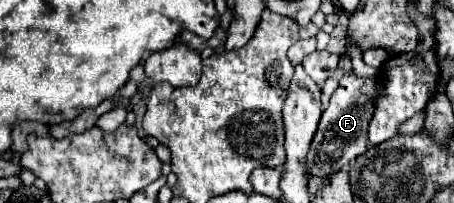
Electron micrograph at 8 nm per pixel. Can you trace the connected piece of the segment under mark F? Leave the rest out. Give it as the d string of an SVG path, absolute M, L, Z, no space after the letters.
M352 70L340 78L340 86L338 86L338 90L332 94L332 98L330 98L330 102L328 102L328 108L324 110L324 114L322 114L322 118L320 118L318 130L316 130L316 134L314 134L314 140L312 140L312 144L310 144L310 152L306 154L306 174L308 174L308 176L328 178L330 174L334 174L334 172L342 170L346 164L350 164L350 160L354 160L354 158L358 158L362 152L366 152L366 142L368 142L368 124L370 124L370 116L374 116L374 88L378 88L378 78L380 78L380 74L370 76L370 78L360 78L360 76L356 76Z

